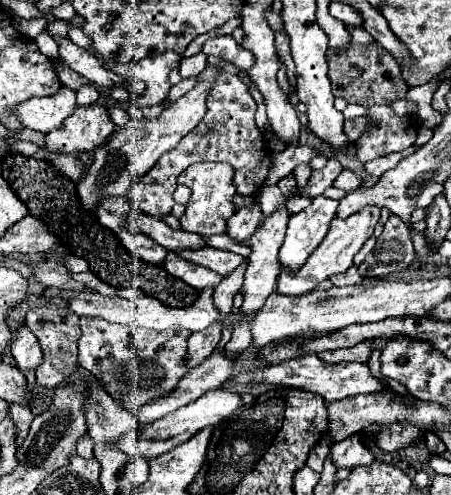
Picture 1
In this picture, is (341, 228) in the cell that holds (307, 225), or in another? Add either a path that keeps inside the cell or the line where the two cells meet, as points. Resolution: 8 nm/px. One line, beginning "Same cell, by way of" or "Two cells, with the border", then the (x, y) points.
Two cells, with the border (302, 265), (308, 260), (310, 253), (322, 242), (322, 239), (328, 232), (330, 221), (336, 216)

